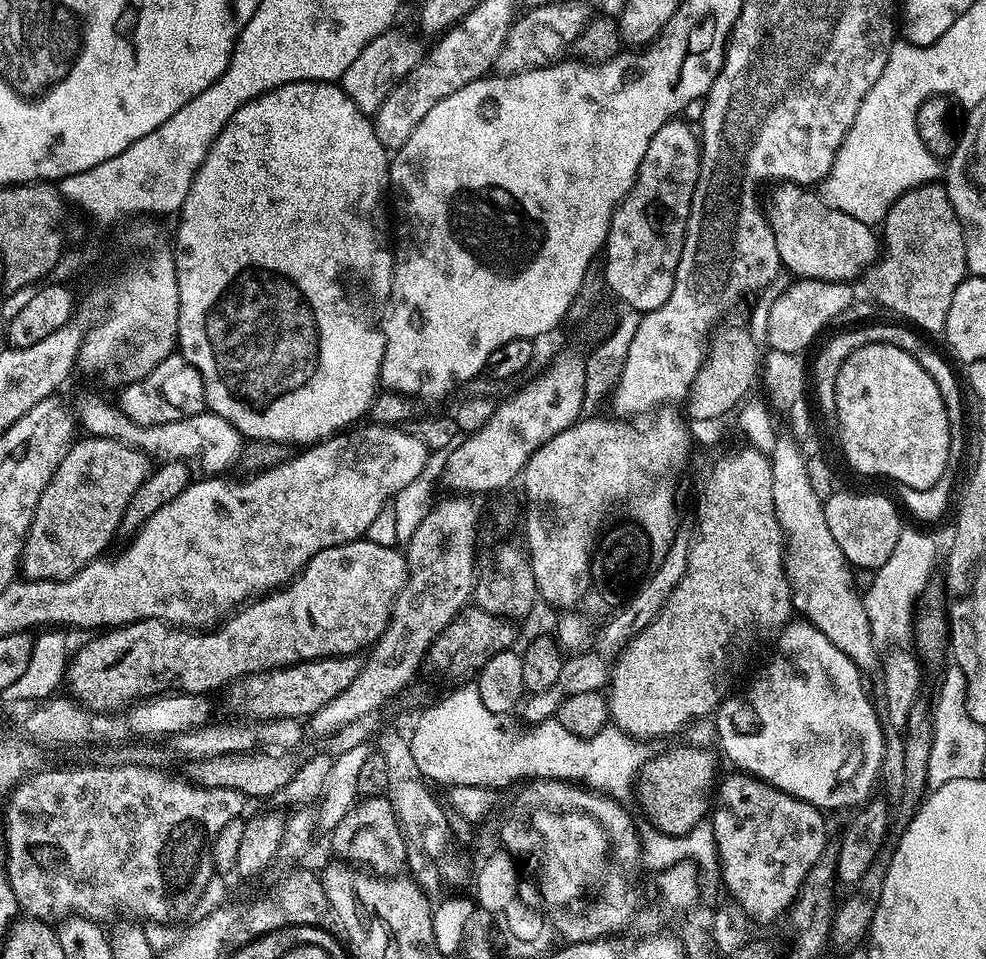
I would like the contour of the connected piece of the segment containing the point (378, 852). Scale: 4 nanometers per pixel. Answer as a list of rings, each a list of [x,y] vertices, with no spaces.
[[[386,795],[366,796],[357,799],[353,808],[330,832],[332,848],[344,860],[365,864],[369,873],[377,876],[394,876],[401,871],[408,856],[408,844],[404,841],[404,829],[396,816],[395,808]]]

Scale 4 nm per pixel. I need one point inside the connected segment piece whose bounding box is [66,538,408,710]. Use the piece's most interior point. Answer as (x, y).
(341, 602)

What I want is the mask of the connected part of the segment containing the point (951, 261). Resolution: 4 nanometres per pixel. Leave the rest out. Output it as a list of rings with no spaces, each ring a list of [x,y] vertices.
[[[921,186],[912,189],[911,192],[906,192],[900,196],[899,199],[893,201],[888,213],[884,216],[882,227],[884,227],[884,236],[882,232],[882,255],[877,259],[876,263],[872,265],[870,271],[867,273],[868,284],[874,288],[872,296],[884,308],[889,308],[893,312],[893,317],[899,318],[901,321],[907,322],[909,325],[915,326],[921,333],[936,332],[936,334],[943,333],[946,326],[946,314],[950,310],[950,302],[954,298],[954,290],[958,290],[958,286],[966,279],[965,261],[964,261],[964,231],[961,228],[960,220],[956,216],[948,196],[944,190],[932,188],[936,186]]]

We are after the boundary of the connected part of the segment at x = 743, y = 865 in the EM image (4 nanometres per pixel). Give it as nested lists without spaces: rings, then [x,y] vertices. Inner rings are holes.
[[[741,772],[730,774],[732,775],[726,777],[721,784],[719,781],[715,789],[716,809],[710,817],[716,843],[718,876],[724,879],[724,884],[728,887],[729,894],[727,895],[745,912],[749,921],[772,920],[780,915],[783,917],[796,899],[811,868],[819,862],[820,856],[824,853],[825,813],[819,808],[778,790],[773,784],[767,784],[765,780],[760,780],[757,776]]]

